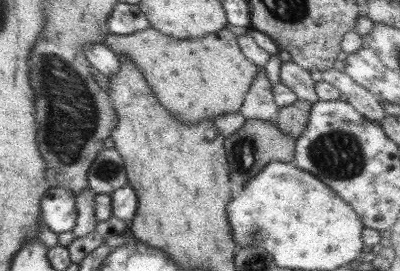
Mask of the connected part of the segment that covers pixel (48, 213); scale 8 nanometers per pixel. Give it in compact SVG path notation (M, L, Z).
M61 187L50 188L40 200L40 217L54 234L71 232L76 221L74 196Z

